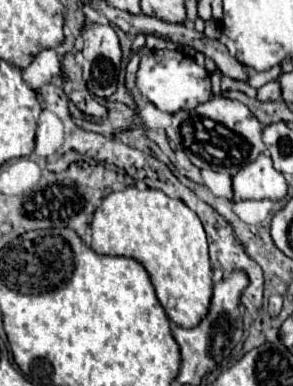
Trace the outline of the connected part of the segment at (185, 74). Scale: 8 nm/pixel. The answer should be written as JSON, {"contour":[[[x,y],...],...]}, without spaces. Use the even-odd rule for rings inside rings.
{"contour":[[[149,50],[141,56],[137,70],[137,88],[143,98],[155,104],[159,110],[175,114],[183,108],[195,108],[203,100],[211,98],[211,80],[209,72],[199,66],[191,56],[185,56],[179,50]]]}

